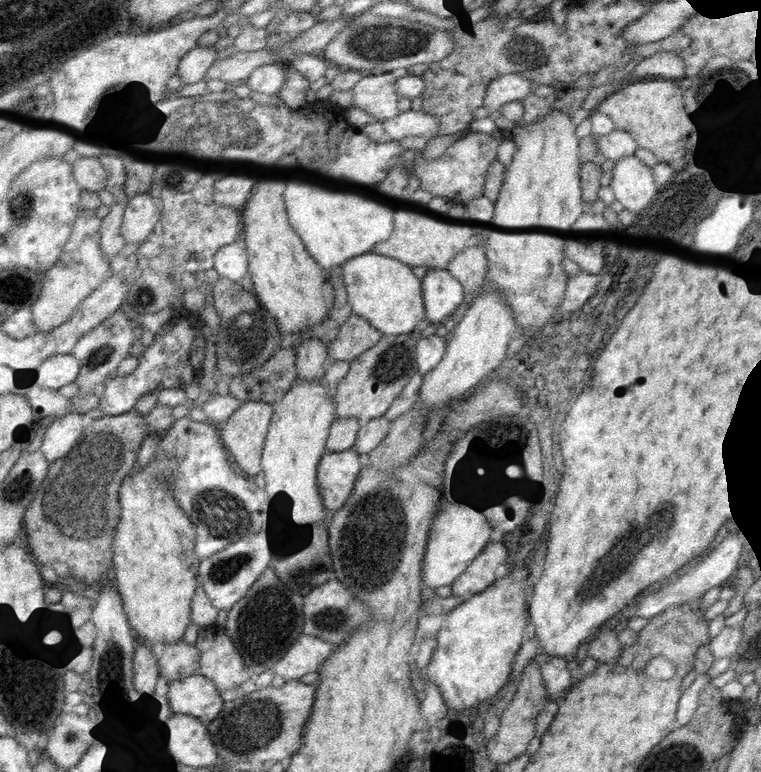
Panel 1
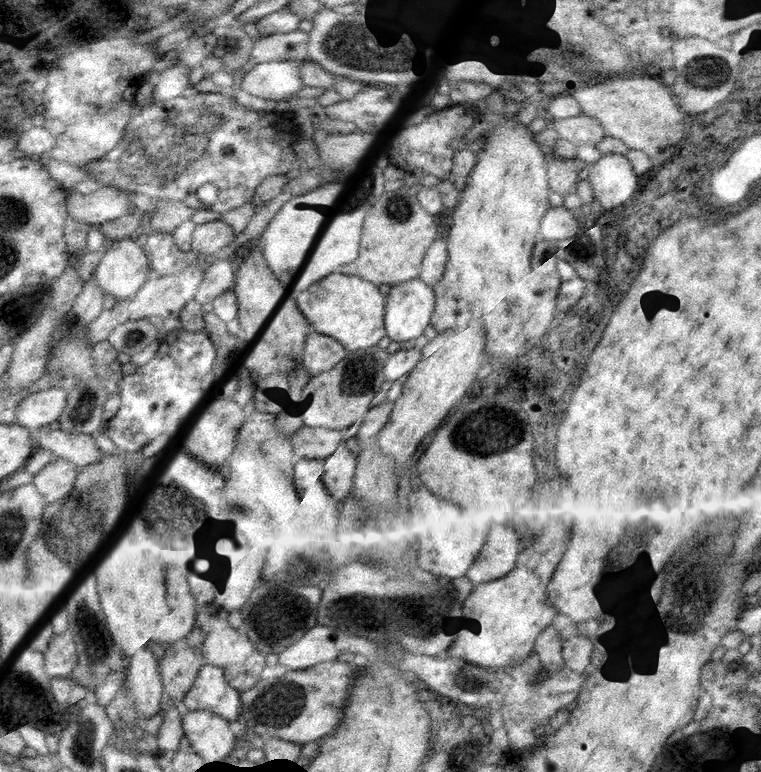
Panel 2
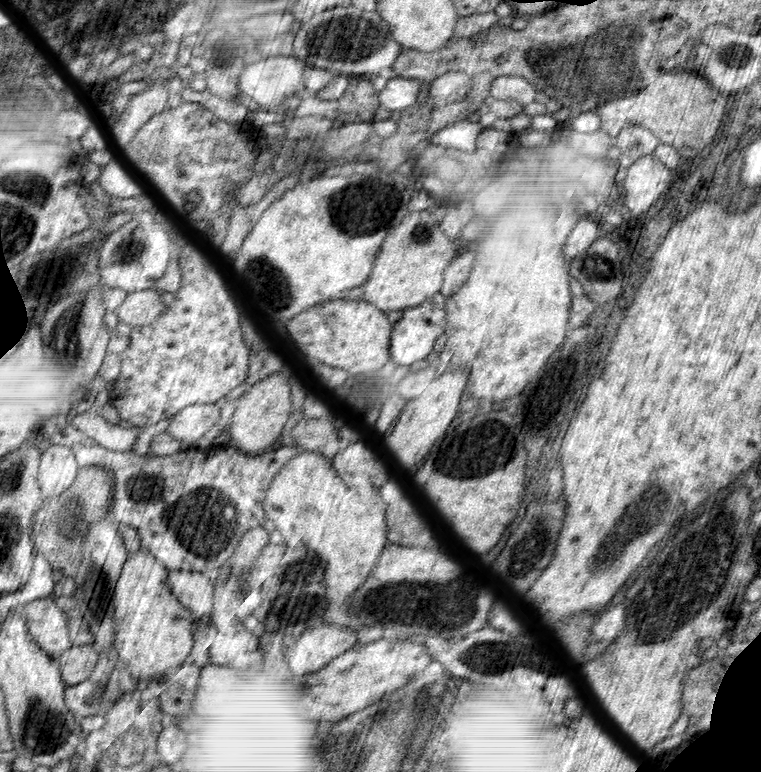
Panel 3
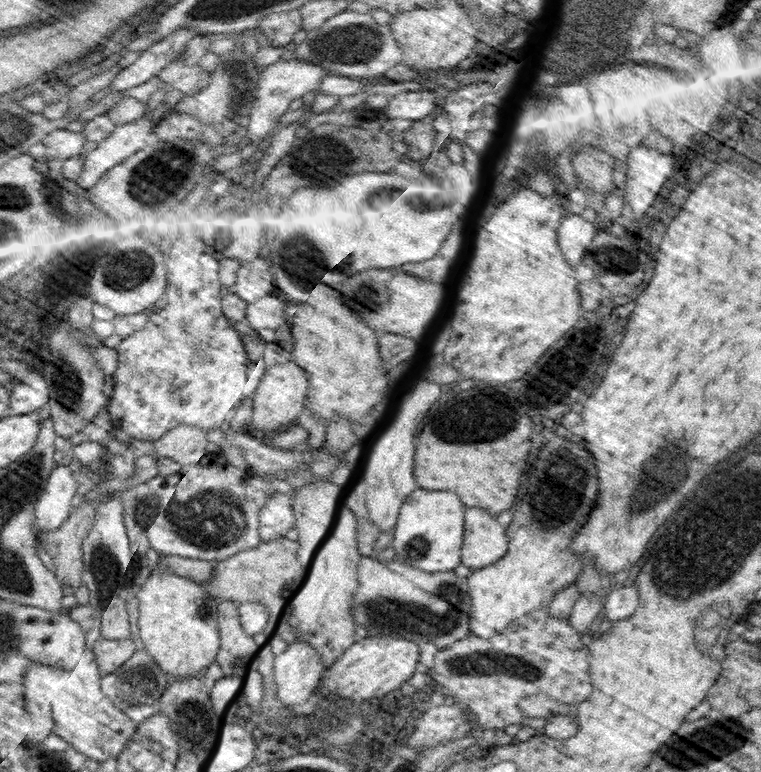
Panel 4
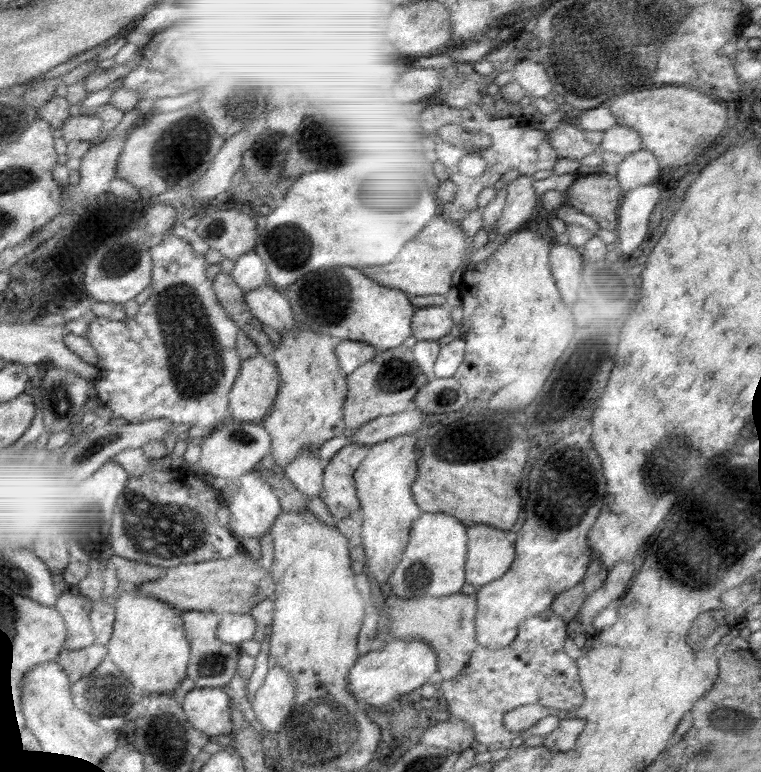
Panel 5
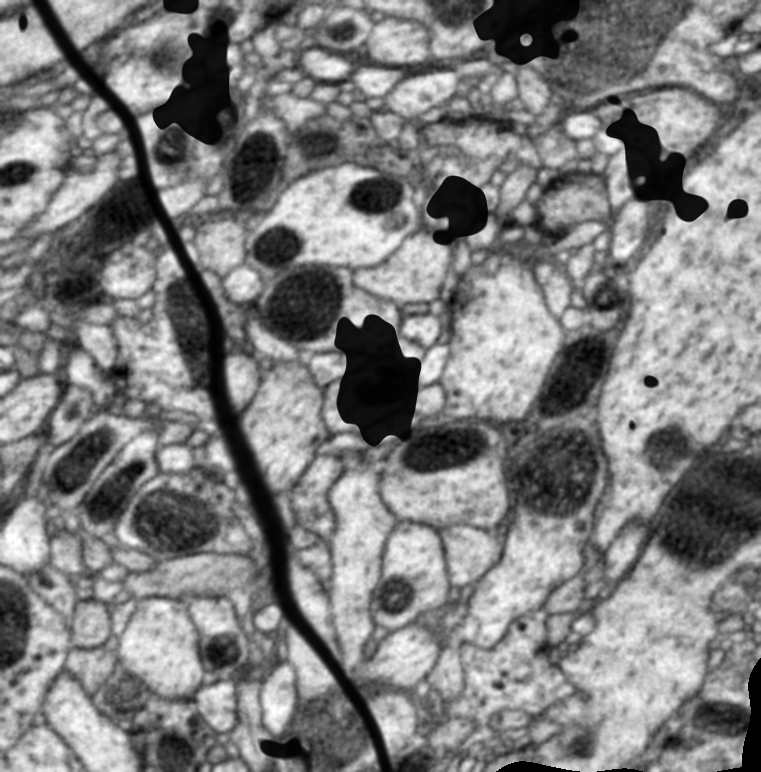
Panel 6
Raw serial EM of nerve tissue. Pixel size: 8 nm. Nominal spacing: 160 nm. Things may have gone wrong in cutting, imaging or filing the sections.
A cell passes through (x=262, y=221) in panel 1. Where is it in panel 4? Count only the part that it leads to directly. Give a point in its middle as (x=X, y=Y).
(x=334, y=347)

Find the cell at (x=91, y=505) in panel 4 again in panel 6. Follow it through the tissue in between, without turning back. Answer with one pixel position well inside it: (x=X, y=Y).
(x=65, y=548)

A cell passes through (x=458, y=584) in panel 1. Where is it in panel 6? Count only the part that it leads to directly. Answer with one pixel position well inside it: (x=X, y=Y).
(x=469, y=553)

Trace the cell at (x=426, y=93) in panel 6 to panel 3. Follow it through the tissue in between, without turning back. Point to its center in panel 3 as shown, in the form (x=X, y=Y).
(x=399, y=94)

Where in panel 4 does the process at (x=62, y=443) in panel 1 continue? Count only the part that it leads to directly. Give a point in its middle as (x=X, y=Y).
(x=53, y=504)

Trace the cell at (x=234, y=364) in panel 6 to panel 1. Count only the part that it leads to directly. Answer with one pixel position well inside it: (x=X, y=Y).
(x=243, y=435)

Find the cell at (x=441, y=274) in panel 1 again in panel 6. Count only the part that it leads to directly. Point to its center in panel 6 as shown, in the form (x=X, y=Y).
(x=425, y=329)

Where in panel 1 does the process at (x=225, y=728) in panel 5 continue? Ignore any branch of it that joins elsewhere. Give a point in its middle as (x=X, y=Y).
(x=196, y=697)

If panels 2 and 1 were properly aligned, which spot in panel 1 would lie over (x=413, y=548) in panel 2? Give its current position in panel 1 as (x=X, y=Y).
(x=403, y=559)

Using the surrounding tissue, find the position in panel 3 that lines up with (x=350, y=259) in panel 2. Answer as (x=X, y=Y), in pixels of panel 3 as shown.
(x=357, y=283)

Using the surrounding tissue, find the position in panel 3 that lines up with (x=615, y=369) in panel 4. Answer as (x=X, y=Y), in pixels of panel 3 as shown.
(x=603, y=385)

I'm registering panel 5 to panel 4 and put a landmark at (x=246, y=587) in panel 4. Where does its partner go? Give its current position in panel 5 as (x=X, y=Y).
(x=220, y=595)

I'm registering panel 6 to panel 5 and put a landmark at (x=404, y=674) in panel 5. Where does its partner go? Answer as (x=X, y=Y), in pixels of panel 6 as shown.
(x=388, y=681)

